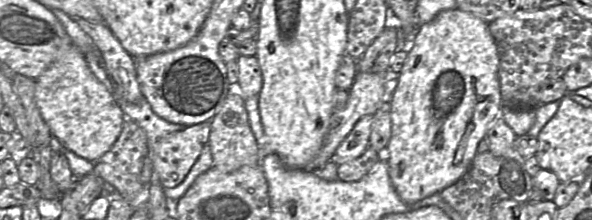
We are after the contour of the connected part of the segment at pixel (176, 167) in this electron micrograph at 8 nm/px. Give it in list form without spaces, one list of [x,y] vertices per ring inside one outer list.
[[[211,121],[186,126],[183,130],[160,138],[154,145],[152,163],[154,176],[163,189],[172,189],[179,185],[200,156],[205,144],[209,143]]]

